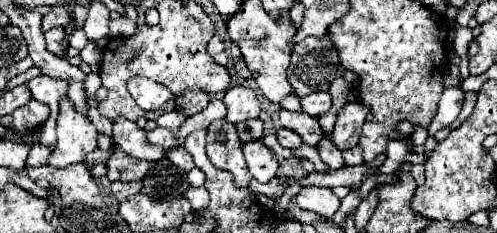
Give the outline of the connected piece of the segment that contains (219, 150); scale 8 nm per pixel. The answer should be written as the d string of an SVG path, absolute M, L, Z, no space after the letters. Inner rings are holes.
M226 119L210 123L206 153L214 167L230 171L234 175L234 183L238 189L248 189L248 181L252 179L252 175L242 155L242 141L238 139L232 123L228 123Z

